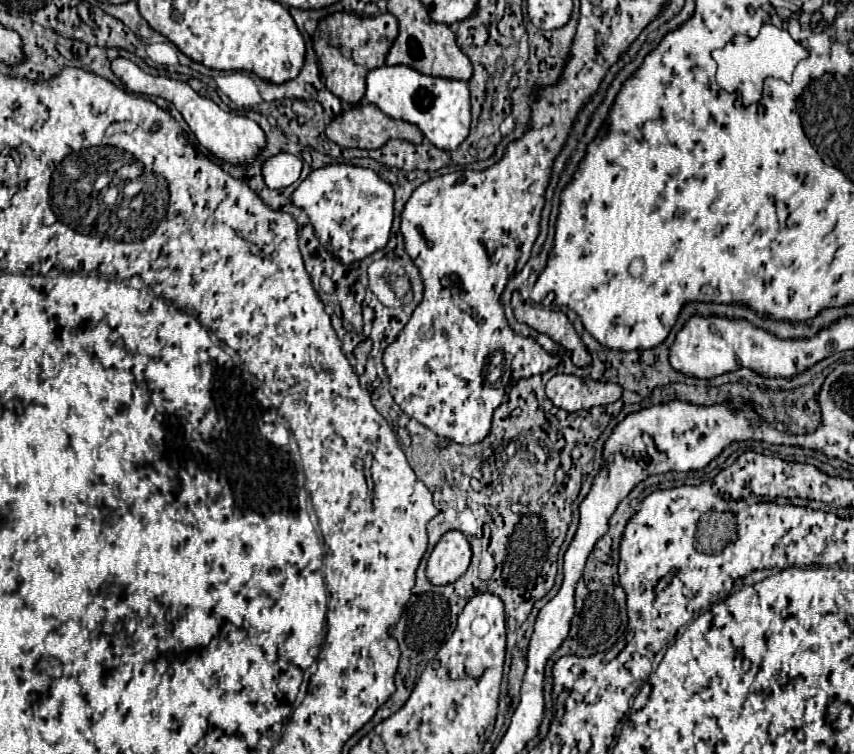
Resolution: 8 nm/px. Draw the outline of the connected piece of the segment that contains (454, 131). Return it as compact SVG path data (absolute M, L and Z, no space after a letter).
M405 64L379 66L367 74L367 100L387 116L407 120L421 128L425 138L437 148L455 150L469 134L471 104L467 82L421 74Z

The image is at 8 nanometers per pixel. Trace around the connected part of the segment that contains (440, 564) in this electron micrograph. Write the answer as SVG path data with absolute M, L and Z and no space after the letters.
M451 530L441 536L427 560L427 578L435 586L453 584L469 568L471 546L465 536L457 530Z

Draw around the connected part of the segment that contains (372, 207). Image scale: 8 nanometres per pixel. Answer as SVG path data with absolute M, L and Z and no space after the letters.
M329 164L313 170L291 194L291 202L309 216L319 242L329 246L339 262L353 264L387 244L393 214L391 192L393 186L383 182L371 168Z

